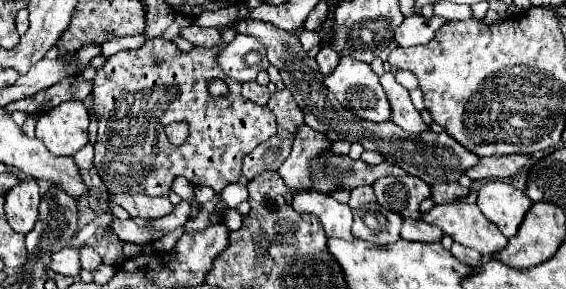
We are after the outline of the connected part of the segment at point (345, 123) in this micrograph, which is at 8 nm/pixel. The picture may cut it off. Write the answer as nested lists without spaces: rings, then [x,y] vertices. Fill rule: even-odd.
[[[249,19],[249,21],[245,21],[245,35],[251,35],[265,45],[269,63],[279,69],[285,87],[291,91],[293,99],[297,101],[299,109],[305,115],[305,123],[309,127],[313,127],[315,131],[321,131],[329,141],[343,139],[349,143],[361,143],[363,149],[379,151],[385,157],[385,161],[405,169],[409,175],[423,179],[427,185],[459,181],[459,177],[469,167],[475,167],[479,163],[477,155],[467,151],[453,137],[449,137],[445,131],[443,133],[423,131],[421,135],[409,135],[407,131],[401,131],[401,127],[397,127],[393,121],[369,123],[365,119],[359,119],[357,115],[353,115],[345,107],[341,107],[341,103],[337,103],[333,99],[333,95],[329,95],[329,89],[323,85],[323,75],[317,67],[317,61],[311,59],[303,51],[301,43],[299,43],[301,31],[297,31],[297,33],[281,31],[281,29],[273,27],[271,23]]]

